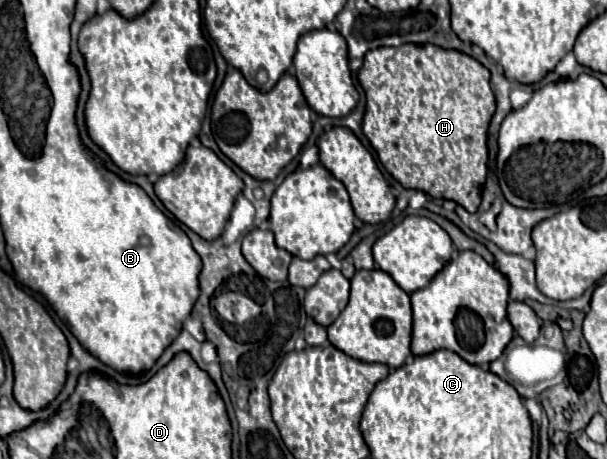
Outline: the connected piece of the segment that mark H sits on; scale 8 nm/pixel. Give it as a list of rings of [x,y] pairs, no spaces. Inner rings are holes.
[[[402,44],[398,48],[384,46],[366,52],[364,64],[358,70],[358,82],[366,92],[362,130],[382,166],[404,188],[422,190],[432,198],[454,200],[468,212],[476,212],[486,180],[486,132],[496,110],[488,68],[458,50],[444,50],[434,44]]]

